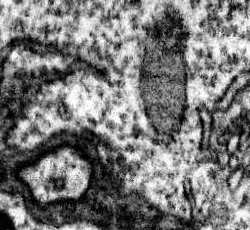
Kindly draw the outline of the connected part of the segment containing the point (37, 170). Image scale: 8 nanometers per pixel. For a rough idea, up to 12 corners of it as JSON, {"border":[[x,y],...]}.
{"border":[[61,145],[19,169],[45,207],[81,199],[93,165]]}

